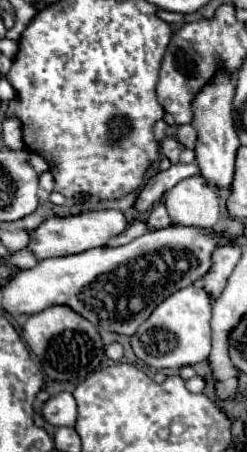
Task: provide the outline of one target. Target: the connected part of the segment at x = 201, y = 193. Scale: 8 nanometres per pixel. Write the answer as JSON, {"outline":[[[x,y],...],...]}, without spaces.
{"outline":[[[189,177],[165,193],[165,205],[173,225],[193,225],[211,229],[219,221],[219,201],[215,189],[201,177]]]}

